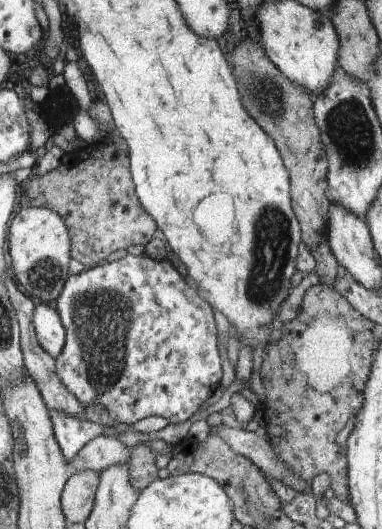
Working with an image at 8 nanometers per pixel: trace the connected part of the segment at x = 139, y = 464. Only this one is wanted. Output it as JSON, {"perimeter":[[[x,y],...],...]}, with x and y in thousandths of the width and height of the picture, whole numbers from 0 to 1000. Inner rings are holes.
{"perimeter":[[[361,837],[346,847],[338,875],[343,909],[366,926],[387,922],[406,907],[414,907],[414,881],[408,862],[416,862],[387,839]]]}

